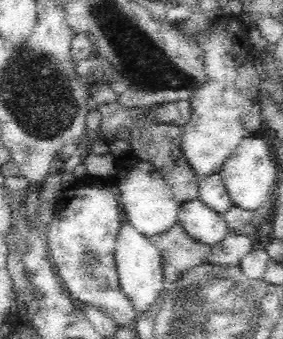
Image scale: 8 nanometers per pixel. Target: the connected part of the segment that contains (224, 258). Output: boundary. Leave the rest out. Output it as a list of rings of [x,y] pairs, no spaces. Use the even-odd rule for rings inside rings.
[[[229,233],[218,244],[211,246],[206,261],[218,266],[236,266],[252,250],[254,239],[240,233]]]

